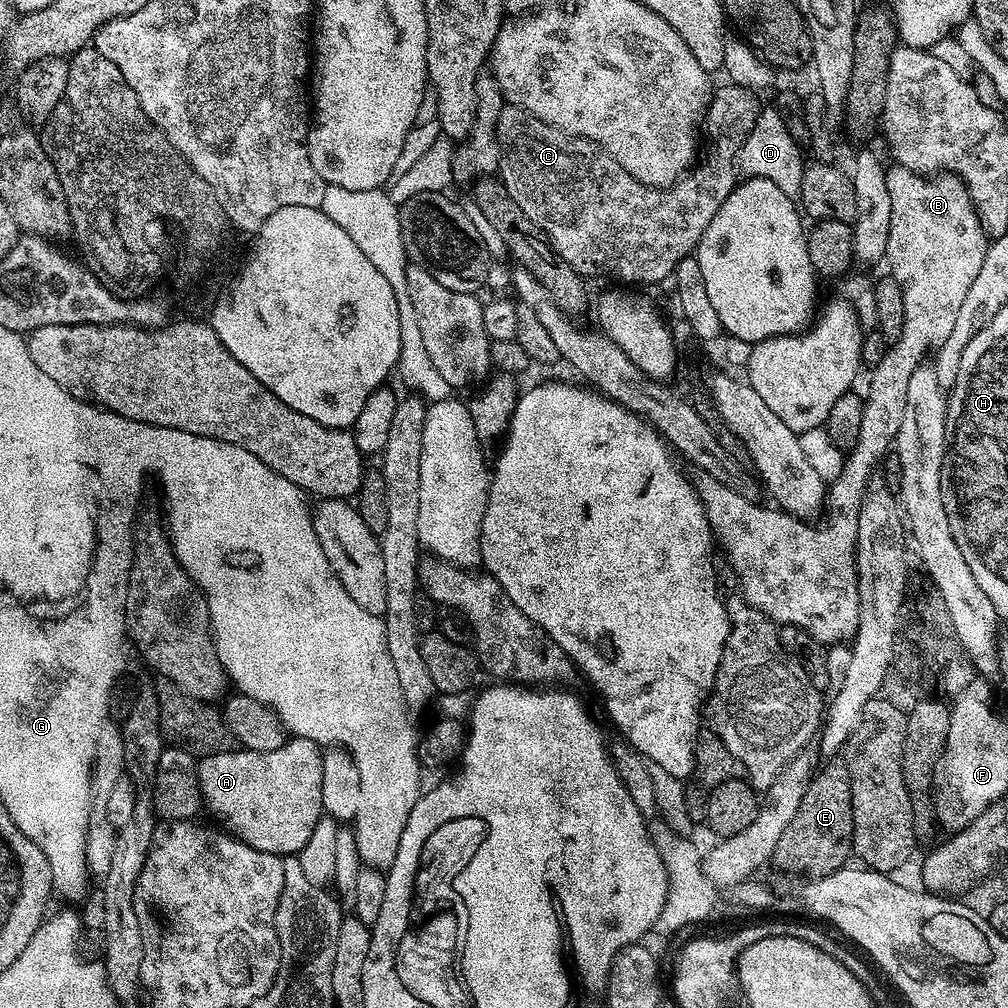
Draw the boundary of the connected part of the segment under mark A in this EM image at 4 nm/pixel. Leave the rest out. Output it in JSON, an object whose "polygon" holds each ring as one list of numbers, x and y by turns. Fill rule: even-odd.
{"polygon":[[293,738,289,748,261,756,216,756,200,768,201,801,236,839,275,856,295,856,324,815,321,745]]}

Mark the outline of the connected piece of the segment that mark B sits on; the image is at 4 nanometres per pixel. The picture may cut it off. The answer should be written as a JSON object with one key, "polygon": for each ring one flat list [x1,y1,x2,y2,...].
{"polygon":[[892,166,888,168,888,189,890,190,890,242,886,242,886,265,887,271,902,286,902,303,906,306,906,322,902,322,902,334,897,340,891,341,887,354,878,362,878,366,871,369,872,377,868,380,868,393,863,393,862,399,864,409,862,410,862,431,858,434,858,442,845,455,842,474,831,481,830,487,826,492,826,504,830,511,827,513,828,521,825,524,821,522,809,522,800,520,796,516,781,510,779,507,763,508,760,502,748,500,742,493,734,491,728,484,723,484,718,478,697,475,694,480,696,492,700,495,702,506,706,510,706,518,712,527,712,535,722,547,728,551,728,560,732,563,732,568,736,571,736,576,740,579,739,595,743,596,744,601,758,610,762,610,771,620,775,620,777,625,798,626,806,630,818,643,831,646,834,644,843,644,851,641,859,624,859,578,856,576,856,527,858,526,859,510,863,504,863,498,867,494,869,481,872,480,874,473,877,471,876,463,880,458,887,454,893,447,898,426,902,426,902,414,906,414,906,388,910,382,910,374,918,370,925,363,924,355,935,349,940,341,945,340,950,335,950,330,954,330,954,321,958,318,958,309,962,307,962,301,966,299,966,293,970,291,970,286,974,283,974,278,978,278,978,270,982,270,982,262,986,262,986,250,990,243,990,237,983,224,980,223,980,214,976,210,976,205,972,203,972,195,968,193,968,188,964,185,963,180,955,174,944,174,939,178,925,178,918,172,911,172,909,168,903,166]]}

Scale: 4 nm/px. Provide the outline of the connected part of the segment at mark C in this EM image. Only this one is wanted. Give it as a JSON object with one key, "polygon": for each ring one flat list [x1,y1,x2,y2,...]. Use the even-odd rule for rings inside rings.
{"polygon":[[725,83,715,89,712,101,708,103,708,112,704,116,703,131,706,133,706,143,702,148,702,159,683,179,666,188,652,188,648,184,638,182,638,178,630,175,606,149,600,147,594,141,584,140,580,136,569,136,568,133,558,130,538,118,534,118,534,114,530,114,526,110,505,106,498,118,498,126,496,127,496,137,500,147,498,176,499,179,503,180,506,190,510,190,510,198,514,198,514,202,518,202,518,206,522,206,522,214,526,214,526,218,530,218,530,222,534,222,548,235,548,243,552,245,552,249,580,276,591,278,591,276,604,276,609,272,614,279,621,280,624,283,621,285,624,286,656,284,659,280,664,279,667,281,673,275,680,260,695,253,702,234,706,234,706,226,710,226,710,218,714,218,714,214,718,214,718,206,722,206,722,202,726,202,726,198,737,186,740,151,750,134,750,130,754,130,756,120,760,117,762,104,761,101,756,101,756,96,757,93,753,89,739,88,734,83]]}

